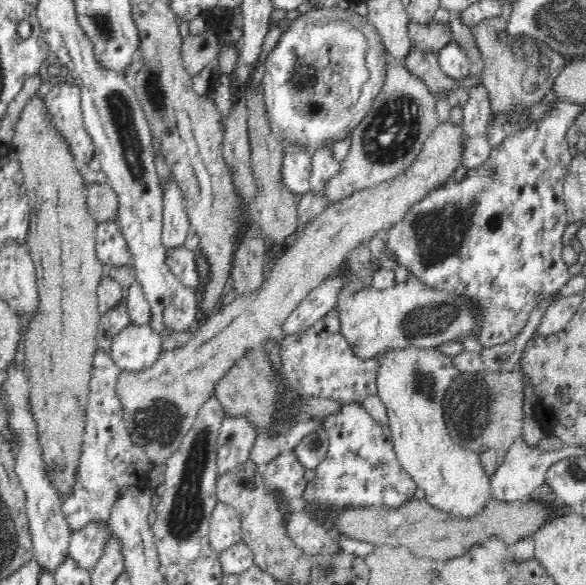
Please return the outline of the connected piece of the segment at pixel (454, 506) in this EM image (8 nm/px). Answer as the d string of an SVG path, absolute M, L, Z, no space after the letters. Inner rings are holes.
M434 347L387 349L376 358L379 360L376 391L386 406L393 449L403 470L424 491L424 499L434 508L458 518L476 516L493 495L490 477L480 460L452 440L444 422L442 400L454 378L462 376L454 367L454 358Z

